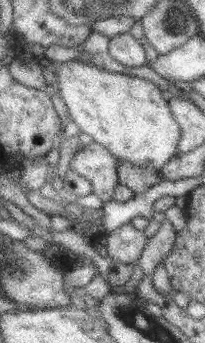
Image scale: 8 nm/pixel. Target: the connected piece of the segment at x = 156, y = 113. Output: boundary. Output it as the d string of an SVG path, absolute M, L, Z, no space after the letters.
M80 59L57 65L55 73L60 95L67 106L70 119L80 128L81 135L99 142L110 149L120 161L128 161L138 166L154 167L158 172L174 156L176 142L181 138L180 126L170 113L168 97L154 82L118 72L108 72L92 64L84 64Z

